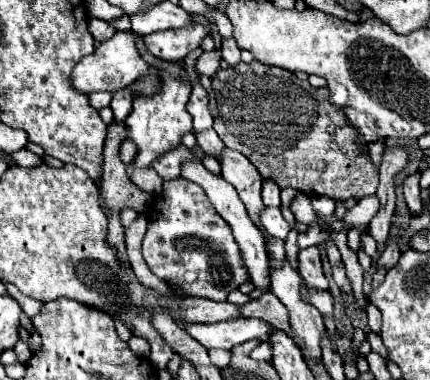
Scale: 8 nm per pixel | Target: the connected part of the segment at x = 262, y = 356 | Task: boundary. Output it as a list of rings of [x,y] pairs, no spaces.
[[[260,342],[260,346],[254,348],[254,350],[250,352],[250,356],[252,356],[254,360],[266,360],[266,362],[272,362],[272,346],[270,346],[268,342]]]

